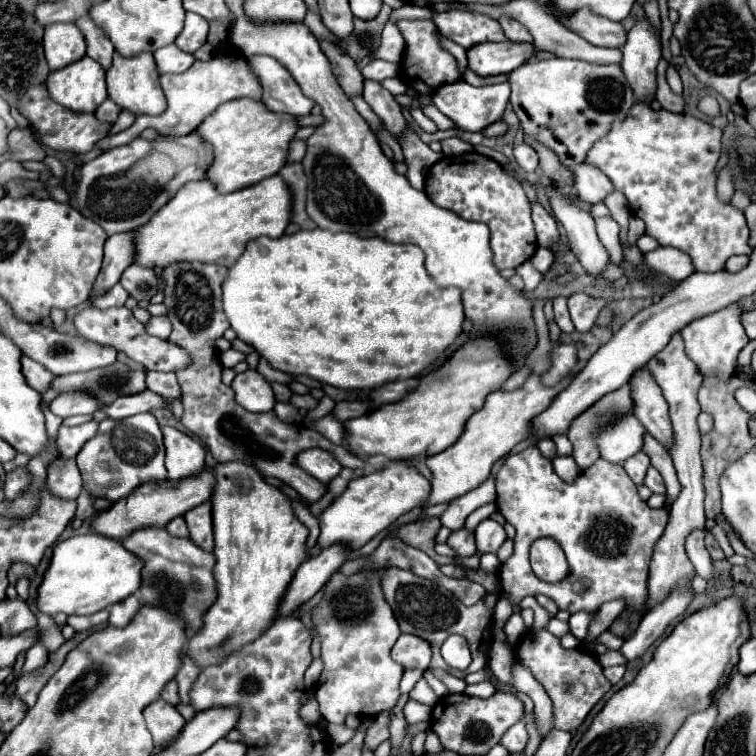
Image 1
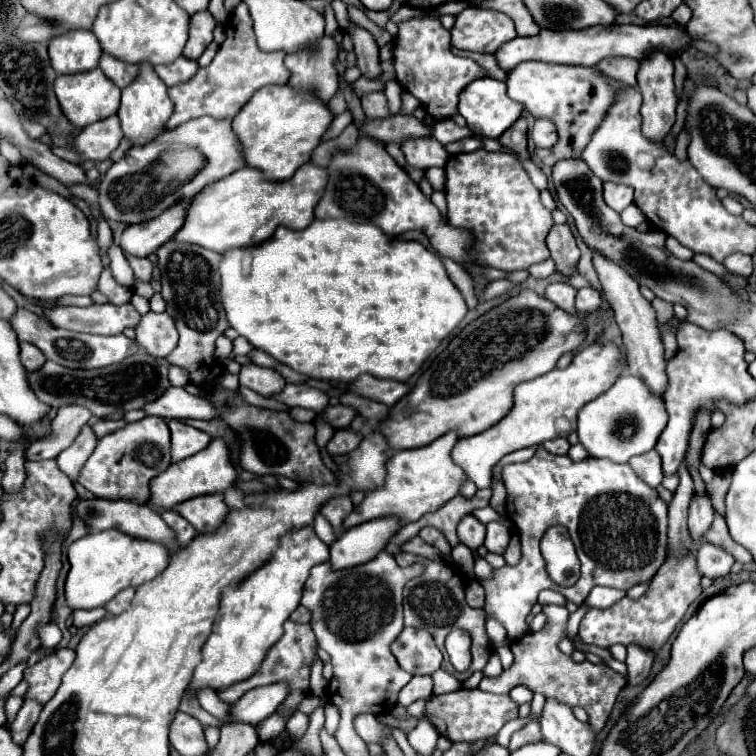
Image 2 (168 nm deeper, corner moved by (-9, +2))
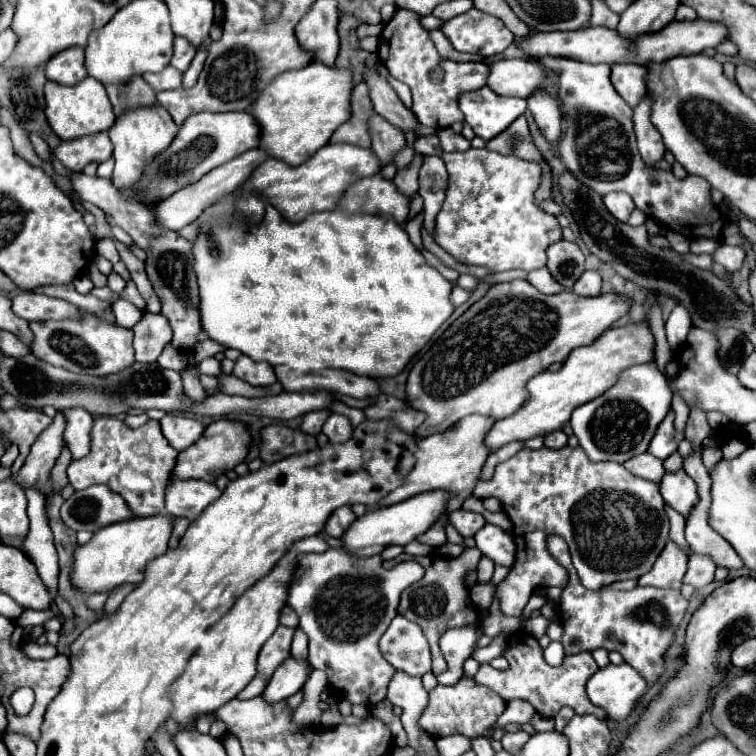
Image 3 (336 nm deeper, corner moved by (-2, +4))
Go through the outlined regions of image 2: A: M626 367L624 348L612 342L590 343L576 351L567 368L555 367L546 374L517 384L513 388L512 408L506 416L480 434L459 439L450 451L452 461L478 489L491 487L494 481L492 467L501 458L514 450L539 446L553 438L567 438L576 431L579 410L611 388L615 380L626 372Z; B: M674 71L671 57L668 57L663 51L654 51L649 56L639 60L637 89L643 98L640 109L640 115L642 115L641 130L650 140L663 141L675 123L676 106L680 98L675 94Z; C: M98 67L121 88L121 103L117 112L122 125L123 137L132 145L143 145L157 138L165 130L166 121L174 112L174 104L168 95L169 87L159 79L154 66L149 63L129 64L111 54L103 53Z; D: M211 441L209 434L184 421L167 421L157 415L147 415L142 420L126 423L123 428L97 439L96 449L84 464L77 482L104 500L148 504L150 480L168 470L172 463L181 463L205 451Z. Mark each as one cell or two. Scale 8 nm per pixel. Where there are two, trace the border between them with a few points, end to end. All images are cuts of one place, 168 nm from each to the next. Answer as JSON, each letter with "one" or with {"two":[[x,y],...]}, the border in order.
{"A":"one","B":"one","C":{"two":[[139,65],[137,74],[132,81],[121,89]]},"D":{"two":[[167,421],[167,428],[170,432],[170,459],[173,462]]}}

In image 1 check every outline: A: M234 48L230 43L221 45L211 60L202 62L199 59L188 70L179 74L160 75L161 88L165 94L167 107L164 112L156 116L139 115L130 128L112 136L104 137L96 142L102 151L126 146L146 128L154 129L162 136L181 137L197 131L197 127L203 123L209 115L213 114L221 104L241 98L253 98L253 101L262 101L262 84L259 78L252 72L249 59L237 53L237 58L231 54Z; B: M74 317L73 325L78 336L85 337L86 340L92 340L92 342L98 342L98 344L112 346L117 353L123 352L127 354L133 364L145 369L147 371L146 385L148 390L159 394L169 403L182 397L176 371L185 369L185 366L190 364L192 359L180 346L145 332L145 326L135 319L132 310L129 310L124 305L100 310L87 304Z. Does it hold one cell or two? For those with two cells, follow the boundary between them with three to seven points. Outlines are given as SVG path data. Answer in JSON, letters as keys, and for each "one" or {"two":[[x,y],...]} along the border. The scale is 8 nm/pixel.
{"A":"one","B":{"two":[[147,371],[158,370],[175,373]]}}

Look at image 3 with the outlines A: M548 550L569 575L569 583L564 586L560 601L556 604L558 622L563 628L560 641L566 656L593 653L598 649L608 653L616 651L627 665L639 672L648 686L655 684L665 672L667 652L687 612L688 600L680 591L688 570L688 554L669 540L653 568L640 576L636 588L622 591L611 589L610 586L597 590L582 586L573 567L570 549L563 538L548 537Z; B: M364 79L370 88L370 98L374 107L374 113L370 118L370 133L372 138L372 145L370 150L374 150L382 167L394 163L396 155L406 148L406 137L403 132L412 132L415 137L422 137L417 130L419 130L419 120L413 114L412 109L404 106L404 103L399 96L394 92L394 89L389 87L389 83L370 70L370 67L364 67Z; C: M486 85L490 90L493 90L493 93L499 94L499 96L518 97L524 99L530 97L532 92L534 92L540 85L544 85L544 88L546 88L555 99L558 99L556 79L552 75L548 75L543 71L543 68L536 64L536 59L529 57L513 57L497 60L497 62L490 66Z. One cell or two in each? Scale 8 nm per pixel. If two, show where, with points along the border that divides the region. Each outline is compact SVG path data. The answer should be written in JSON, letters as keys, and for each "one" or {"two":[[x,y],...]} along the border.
{"A":{"two":[[638,585],[650,585],[679,591]]},"B":{"two":[[374,113],[384,117],[396,128],[403,131]]},"C":"one"}

